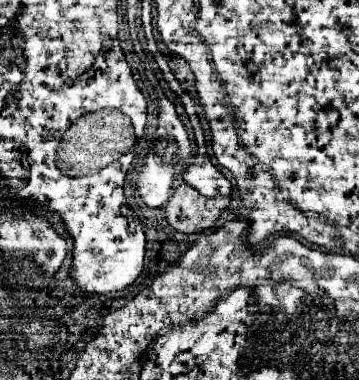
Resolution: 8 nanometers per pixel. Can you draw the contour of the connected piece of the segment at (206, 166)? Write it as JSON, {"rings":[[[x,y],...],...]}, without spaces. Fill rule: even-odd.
{"rings":[[[206,153],[195,156],[194,165],[190,165],[190,169],[186,169],[184,173],[184,181],[198,189],[198,193],[202,193],[204,197],[222,197],[232,193],[230,181]]]}

